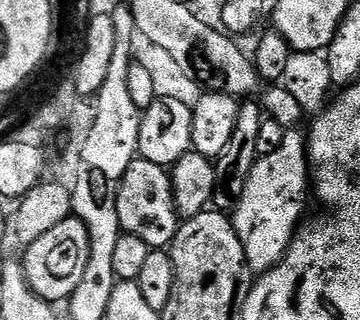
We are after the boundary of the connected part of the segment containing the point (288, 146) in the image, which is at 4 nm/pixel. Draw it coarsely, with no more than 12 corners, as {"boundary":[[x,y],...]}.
{"boundary":[[305,133],[257,159],[230,216],[253,274],[282,262],[305,219]]}

